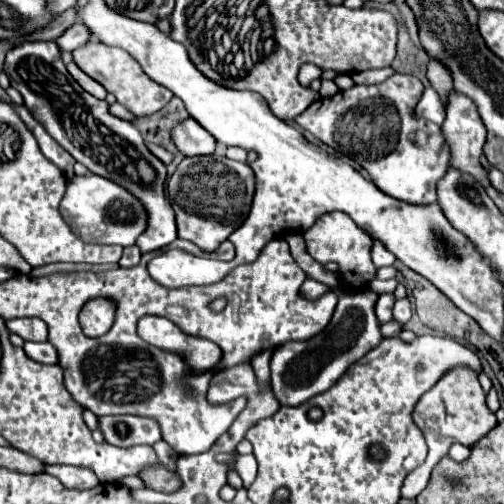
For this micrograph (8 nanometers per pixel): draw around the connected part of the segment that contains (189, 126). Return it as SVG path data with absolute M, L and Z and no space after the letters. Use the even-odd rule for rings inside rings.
M188 118L186 122L178 124L174 128L174 142L178 150L186 156L198 156L198 154L212 154L216 150L216 140L214 136L206 134L198 122Z

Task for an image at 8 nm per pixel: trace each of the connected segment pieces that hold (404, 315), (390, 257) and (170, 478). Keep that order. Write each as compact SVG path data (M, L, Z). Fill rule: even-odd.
M400 298L400 300L396 300L396 304L394 304L394 318L398 320L398 322L408 322L410 320L410 316L412 316L412 310L410 310L410 300L408 298Z
M380 242L372 244L372 262L380 268L380 266L392 266L394 264L394 254L390 254L390 250L384 250L380 246Z
M158 464L158 470L142 470L142 474L138 476L146 484L146 488L152 488L158 492L174 492L178 490L178 486L182 486L182 480L178 478L178 474L164 468L162 464Z

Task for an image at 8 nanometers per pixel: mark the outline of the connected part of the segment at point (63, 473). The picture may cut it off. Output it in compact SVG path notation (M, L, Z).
M46 466L46 474L56 476L66 488L74 490L88 490L100 484L94 472L86 468L74 468L74 466Z

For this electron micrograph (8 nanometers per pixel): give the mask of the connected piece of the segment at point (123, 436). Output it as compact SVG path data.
M100 416L98 424L104 434L104 440L114 446L152 446L162 438L158 424L142 416Z

